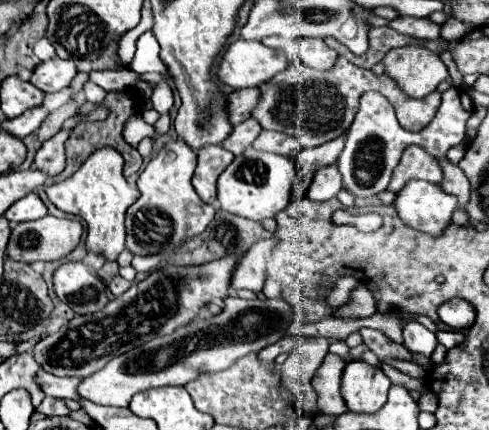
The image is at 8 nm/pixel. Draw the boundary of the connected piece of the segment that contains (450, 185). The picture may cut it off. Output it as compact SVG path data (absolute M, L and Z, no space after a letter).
M439 158L439 164L443 168L443 182L441 188L453 196L459 198L459 206L465 208L465 204L469 202L469 180L465 178L465 174L459 170L457 164L451 164L447 158Z

